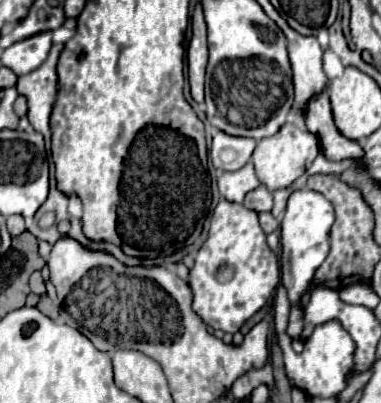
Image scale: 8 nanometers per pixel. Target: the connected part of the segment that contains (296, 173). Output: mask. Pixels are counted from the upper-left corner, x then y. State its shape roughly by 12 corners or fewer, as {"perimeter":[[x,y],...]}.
{"perimeter":[[285,123],[257,143],[251,163],[269,191],[289,187],[319,141]]}

